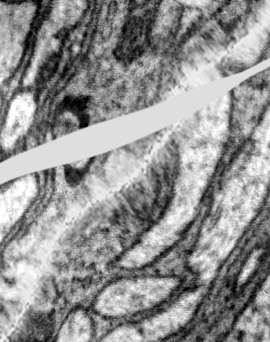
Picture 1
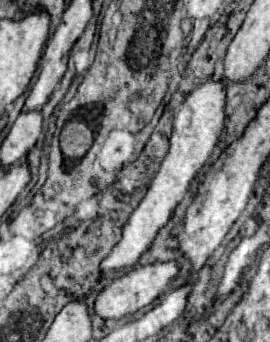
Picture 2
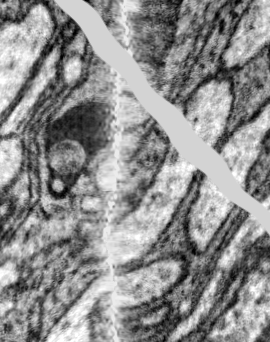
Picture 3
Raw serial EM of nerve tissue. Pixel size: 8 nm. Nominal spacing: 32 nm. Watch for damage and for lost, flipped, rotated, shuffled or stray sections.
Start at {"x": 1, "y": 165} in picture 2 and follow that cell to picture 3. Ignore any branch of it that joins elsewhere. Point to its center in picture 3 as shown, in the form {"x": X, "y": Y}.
{"x": 6, "y": 161}

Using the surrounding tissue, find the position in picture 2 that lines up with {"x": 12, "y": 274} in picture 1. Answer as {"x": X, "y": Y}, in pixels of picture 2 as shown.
{"x": 9, "y": 249}

